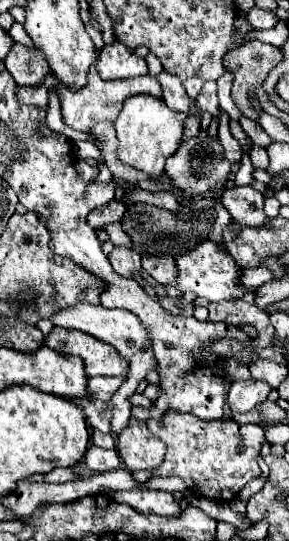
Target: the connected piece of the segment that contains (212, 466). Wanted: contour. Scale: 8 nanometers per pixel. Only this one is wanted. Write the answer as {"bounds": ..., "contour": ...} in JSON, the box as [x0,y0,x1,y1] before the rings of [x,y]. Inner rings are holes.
{"bounds":[149,412,265,502],"contour":[[[167,412],[163,420],[149,420],[149,432],[167,446],[165,464],[155,468],[151,476],[179,476],[197,496],[229,502],[247,482],[261,476],[257,454],[259,446],[265,442],[263,426],[243,426],[235,420],[201,422],[191,414]]]}

